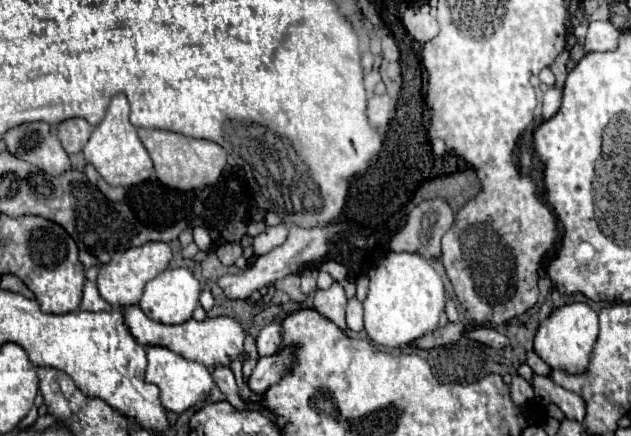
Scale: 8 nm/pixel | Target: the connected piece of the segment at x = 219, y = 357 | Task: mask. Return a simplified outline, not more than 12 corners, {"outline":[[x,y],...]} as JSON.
{"outline":[[137,304],[125,324],[143,346],[229,366],[245,354],[247,330],[229,316],[167,326]]}

